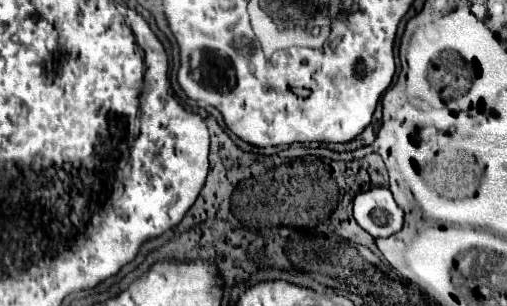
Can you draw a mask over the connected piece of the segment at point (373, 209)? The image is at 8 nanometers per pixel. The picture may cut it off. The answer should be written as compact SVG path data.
M389 188L359 192L353 200L353 216L373 238L387 238L403 226L403 210L395 204Z

